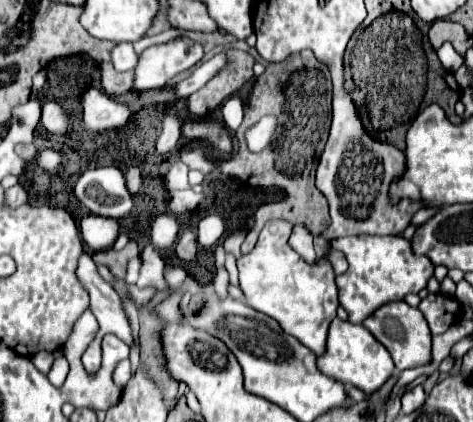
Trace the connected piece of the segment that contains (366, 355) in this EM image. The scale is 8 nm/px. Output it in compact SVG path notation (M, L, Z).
M337 317L329 325L325 353L317 357L317 365L319 365L319 371L325 373L327 377L355 385L357 389L365 391L367 395L373 393L375 389L379 389L395 371L395 365L391 363L387 349L383 349L383 345L379 345L379 341L375 341L371 337L371 333L367 329L363 329L363 325L353 325L349 321L341 321Z

